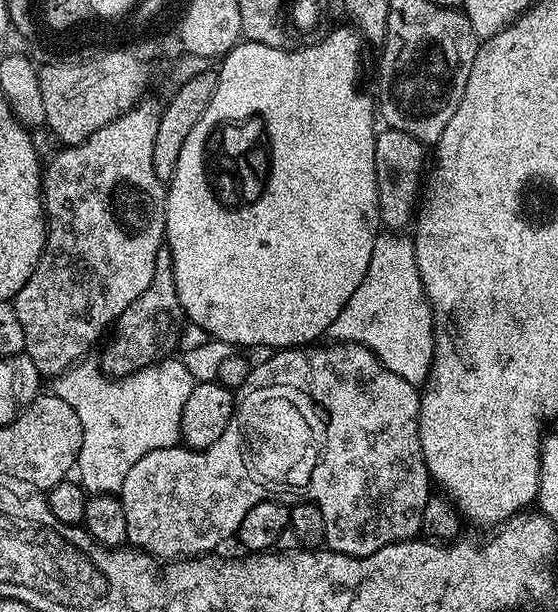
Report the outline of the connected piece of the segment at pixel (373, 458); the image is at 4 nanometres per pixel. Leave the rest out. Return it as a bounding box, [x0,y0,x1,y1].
[119,342,431,561]

